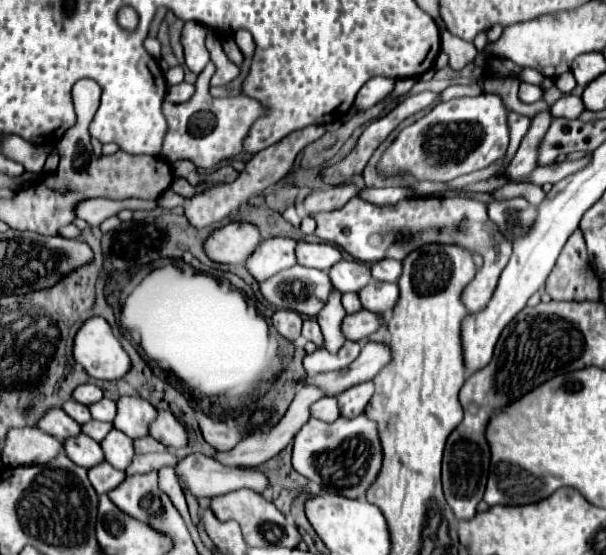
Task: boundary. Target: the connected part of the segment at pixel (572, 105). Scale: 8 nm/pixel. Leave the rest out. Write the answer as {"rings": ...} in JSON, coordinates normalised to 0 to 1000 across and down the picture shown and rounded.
{"rings":[[[927,171],[911,193],[911,211],[931,211],[931,214],[950,214],[964,200],[960,178],[954,171]]]}

